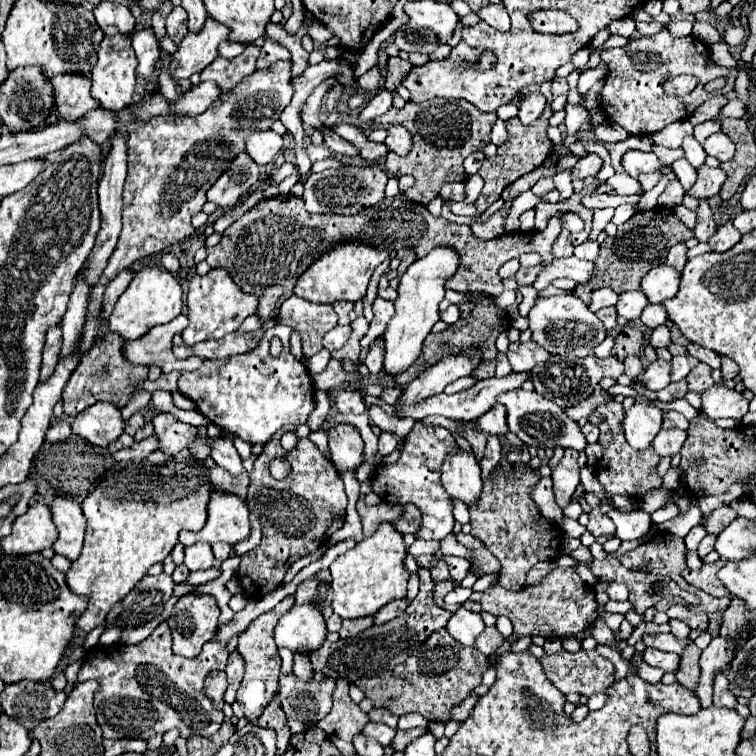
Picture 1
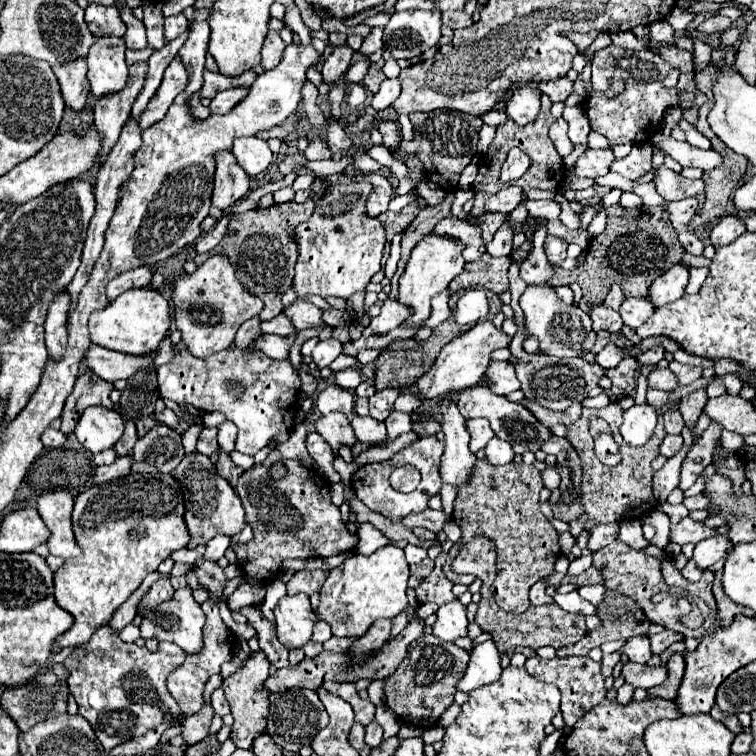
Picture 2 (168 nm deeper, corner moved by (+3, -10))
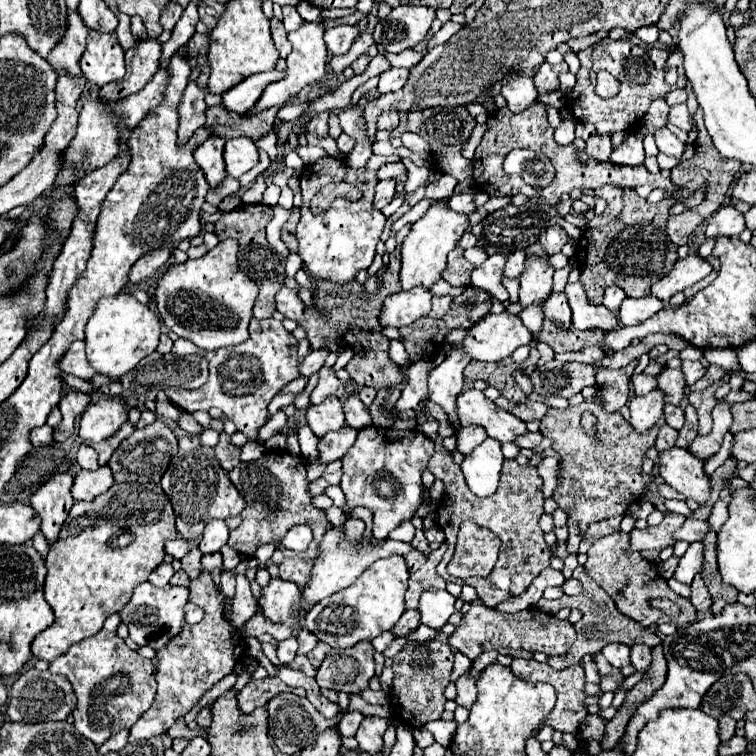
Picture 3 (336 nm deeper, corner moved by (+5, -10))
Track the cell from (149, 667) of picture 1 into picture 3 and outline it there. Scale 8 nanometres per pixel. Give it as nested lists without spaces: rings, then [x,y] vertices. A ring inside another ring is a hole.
[[[111,614],[95,636],[73,644],[65,656],[59,656],[49,666],[50,672],[67,676],[73,684],[73,690],[77,694],[73,726],[97,746],[107,742],[113,734],[129,730],[141,718],[141,714],[151,708],[157,690],[155,666],[151,660],[141,658],[137,652],[133,652],[123,642],[123,638],[117,636],[119,622],[119,614]]]

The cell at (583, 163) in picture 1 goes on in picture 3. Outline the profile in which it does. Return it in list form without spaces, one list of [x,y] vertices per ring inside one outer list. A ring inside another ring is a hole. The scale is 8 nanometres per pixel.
[[[591,136],[587,140],[587,148],[585,148],[587,156],[593,156],[593,160],[609,160],[609,154],[613,152],[613,146],[611,146],[611,138],[609,136]]]

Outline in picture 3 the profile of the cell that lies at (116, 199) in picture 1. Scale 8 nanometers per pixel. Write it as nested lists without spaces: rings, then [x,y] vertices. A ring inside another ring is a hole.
[[[139,40],[133,48],[125,52],[127,74],[117,82],[105,84],[99,90],[99,100],[107,104],[117,102],[145,88],[145,84],[149,84],[149,80],[159,70],[159,56],[161,44],[157,40]]]

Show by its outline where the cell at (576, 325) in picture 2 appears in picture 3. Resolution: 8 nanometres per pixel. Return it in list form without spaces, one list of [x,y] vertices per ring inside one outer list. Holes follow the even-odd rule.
[[[527,260],[519,288],[521,308],[527,308],[531,304],[543,308],[551,292],[553,292],[553,266],[547,260]]]

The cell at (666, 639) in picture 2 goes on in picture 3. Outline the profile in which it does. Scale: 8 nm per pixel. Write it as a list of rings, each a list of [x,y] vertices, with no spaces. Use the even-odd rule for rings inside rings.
[[[635,644],[631,648],[631,664],[637,670],[647,670],[651,664],[651,648],[643,646],[643,644]]]

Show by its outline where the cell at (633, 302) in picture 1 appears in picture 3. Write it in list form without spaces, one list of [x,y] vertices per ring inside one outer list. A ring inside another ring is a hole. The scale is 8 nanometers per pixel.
[[[651,294],[645,298],[625,298],[619,308],[619,320],[623,326],[637,326],[643,320],[651,318],[661,308],[663,302]]]

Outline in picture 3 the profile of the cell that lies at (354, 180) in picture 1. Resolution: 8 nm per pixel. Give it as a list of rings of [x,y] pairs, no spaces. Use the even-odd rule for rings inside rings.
[[[379,180],[377,182],[377,190],[375,190],[375,208],[383,208],[387,206],[395,196],[395,180]]]

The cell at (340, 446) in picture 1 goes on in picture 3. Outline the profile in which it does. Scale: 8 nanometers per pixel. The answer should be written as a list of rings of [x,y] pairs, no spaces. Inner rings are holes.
[[[329,396],[319,406],[311,404],[307,408],[307,424],[313,430],[313,434],[317,434],[319,438],[329,430],[341,428],[345,424],[341,402],[335,396]]]

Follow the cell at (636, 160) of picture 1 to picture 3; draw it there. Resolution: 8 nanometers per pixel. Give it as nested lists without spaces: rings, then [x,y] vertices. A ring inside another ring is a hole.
[[[627,134],[625,142],[611,152],[609,158],[613,164],[623,164],[623,166],[639,166],[645,160],[645,150],[643,150],[643,138],[641,134]]]

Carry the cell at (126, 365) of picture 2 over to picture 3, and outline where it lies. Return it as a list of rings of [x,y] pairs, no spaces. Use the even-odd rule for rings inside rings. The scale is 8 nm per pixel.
[[[77,340],[75,344],[71,344],[71,348],[65,352],[59,366],[63,372],[79,376],[83,380],[91,380],[95,376],[93,366],[89,364],[89,360],[85,356],[85,342],[83,340]]]

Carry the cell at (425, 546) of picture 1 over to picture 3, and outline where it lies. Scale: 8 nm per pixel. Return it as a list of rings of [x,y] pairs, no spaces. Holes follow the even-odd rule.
[[[331,528],[331,530],[325,534],[319,550],[321,550],[321,556],[313,562],[313,576],[311,576],[311,580],[309,580],[309,586],[303,590],[303,608],[305,608],[305,610],[309,610],[313,604],[317,604],[319,600],[323,600],[325,596],[329,596],[329,594],[333,594],[333,592],[339,592],[339,590],[347,588],[349,584],[353,584],[353,582],[361,576],[361,572],[363,572],[367,566],[371,566],[375,560],[393,556],[393,554],[405,556],[405,554],[409,554],[409,552],[413,550],[413,546],[411,546],[409,542],[387,540],[383,546],[371,544],[371,546],[363,546],[363,548],[361,548],[359,544],[349,542],[349,540],[345,538],[343,530]]]

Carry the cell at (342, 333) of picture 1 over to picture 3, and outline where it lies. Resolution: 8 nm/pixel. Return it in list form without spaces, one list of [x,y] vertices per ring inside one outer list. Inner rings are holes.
[[[327,348],[311,350],[311,352],[303,358],[303,362],[301,362],[301,366],[299,366],[301,376],[311,376],[311,374],[315,374],[315,372],[325,364],[327,356],[329,356],[329,350],[327,350]]]

